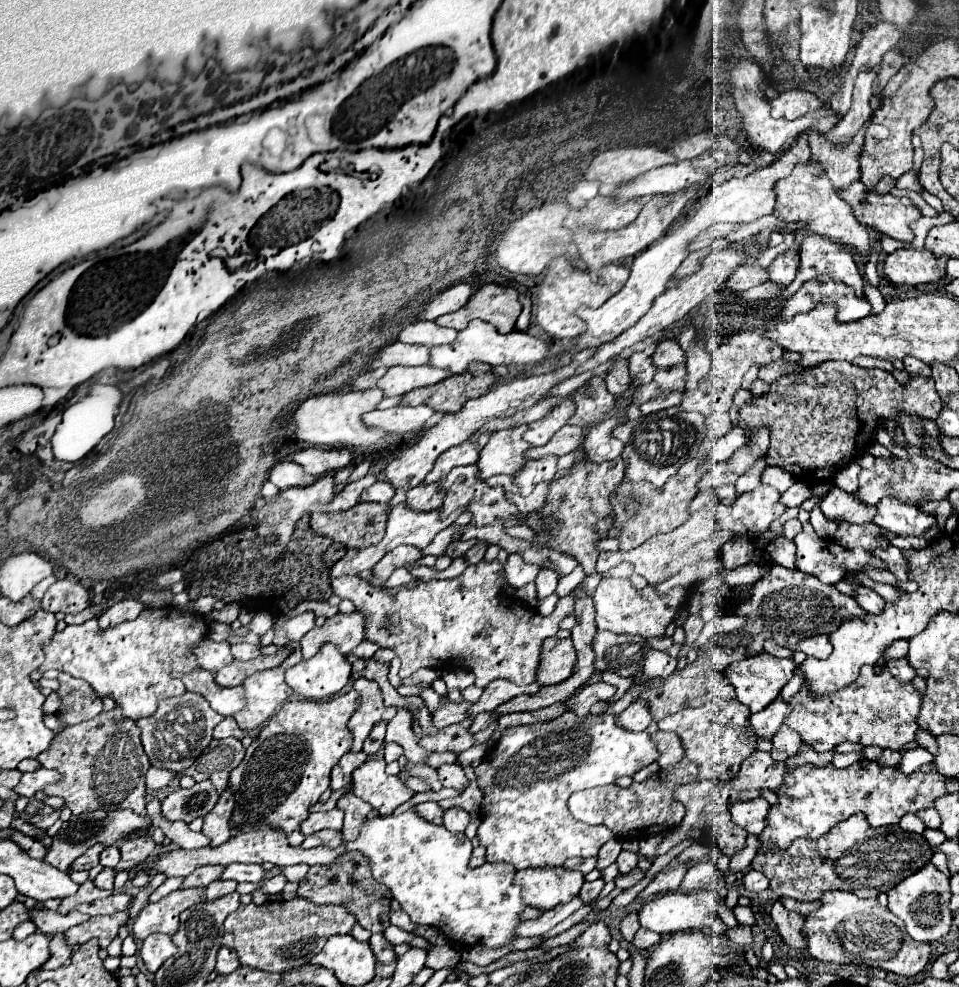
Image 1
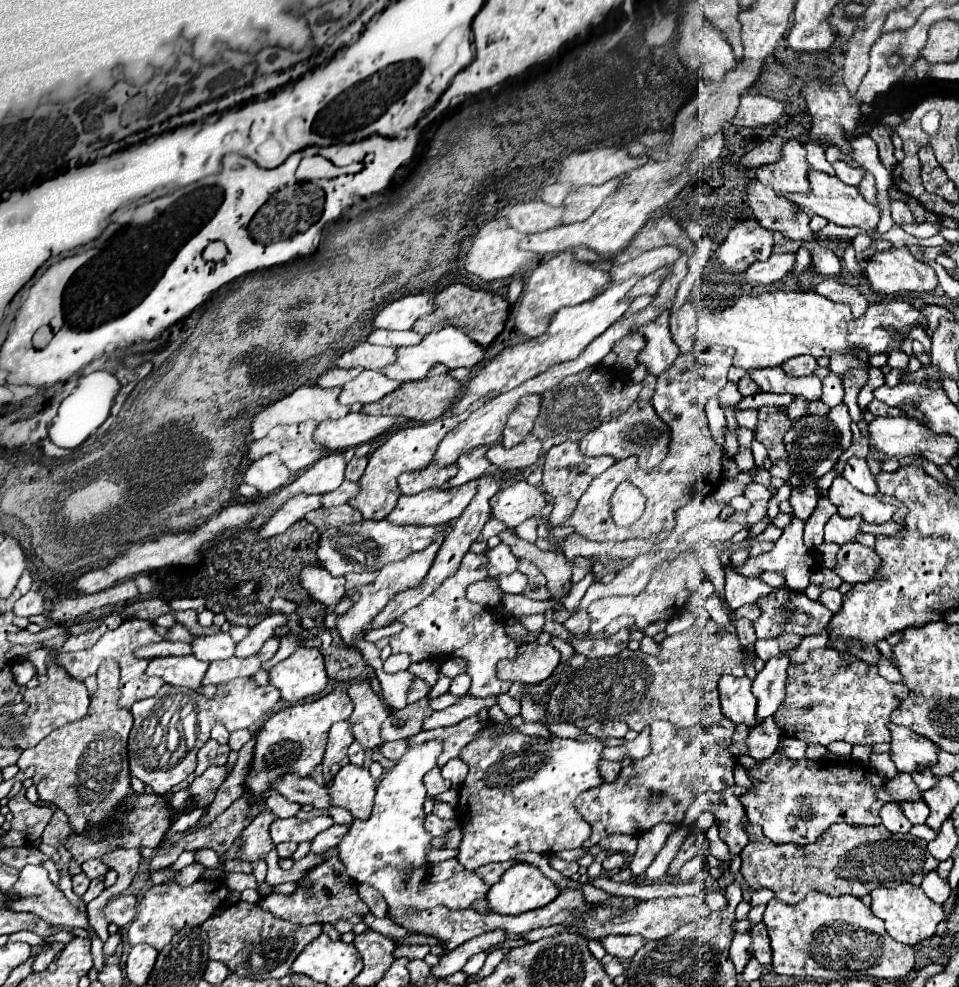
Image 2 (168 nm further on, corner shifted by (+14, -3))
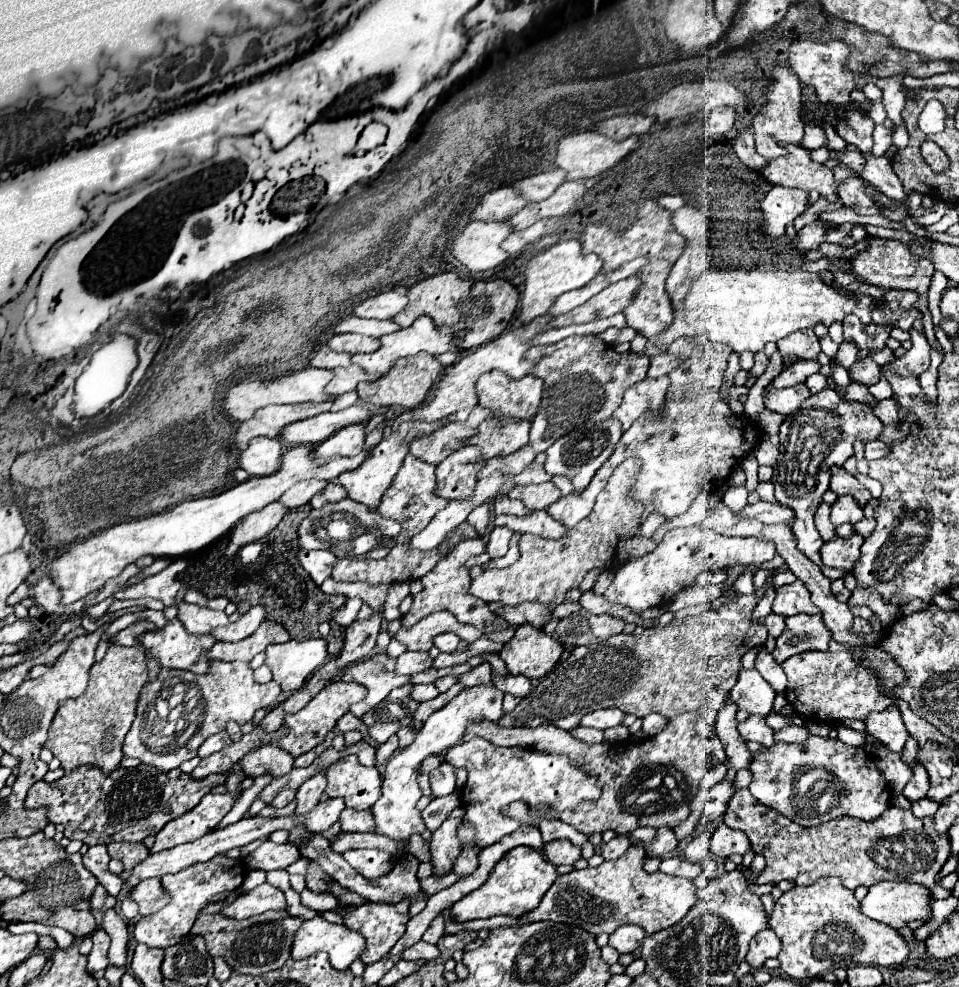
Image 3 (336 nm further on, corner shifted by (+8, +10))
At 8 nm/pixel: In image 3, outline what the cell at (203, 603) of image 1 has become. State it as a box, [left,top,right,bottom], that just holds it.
[112,558,188,606]

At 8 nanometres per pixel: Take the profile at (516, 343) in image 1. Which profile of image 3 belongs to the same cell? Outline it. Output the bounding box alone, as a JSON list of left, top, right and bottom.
[352,316,460,374]

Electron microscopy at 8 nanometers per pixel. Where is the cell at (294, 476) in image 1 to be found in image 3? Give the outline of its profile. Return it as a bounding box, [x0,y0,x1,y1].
[240,438,282,476]

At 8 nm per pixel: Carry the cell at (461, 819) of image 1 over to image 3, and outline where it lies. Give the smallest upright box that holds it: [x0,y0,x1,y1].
[430,762,456,796]

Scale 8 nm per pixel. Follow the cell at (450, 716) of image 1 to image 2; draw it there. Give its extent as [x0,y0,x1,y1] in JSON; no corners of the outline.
[382,697,434,741]

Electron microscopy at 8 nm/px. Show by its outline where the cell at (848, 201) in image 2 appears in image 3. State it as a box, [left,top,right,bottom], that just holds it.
[760,144,838,200]

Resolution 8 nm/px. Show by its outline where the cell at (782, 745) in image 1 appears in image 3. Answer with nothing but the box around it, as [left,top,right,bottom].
[738,716,774,748]

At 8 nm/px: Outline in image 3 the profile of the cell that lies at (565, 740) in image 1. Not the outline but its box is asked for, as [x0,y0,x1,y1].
[444,738,600,848]

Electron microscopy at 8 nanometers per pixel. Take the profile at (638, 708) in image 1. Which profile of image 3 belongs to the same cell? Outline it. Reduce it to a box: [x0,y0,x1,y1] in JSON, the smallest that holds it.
[580,708,624,730]

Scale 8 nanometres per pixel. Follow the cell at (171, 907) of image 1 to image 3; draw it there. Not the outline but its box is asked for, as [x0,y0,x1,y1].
[134,854,246,948]

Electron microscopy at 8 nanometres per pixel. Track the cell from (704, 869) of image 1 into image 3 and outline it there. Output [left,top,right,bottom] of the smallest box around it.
[684,832,710,862]

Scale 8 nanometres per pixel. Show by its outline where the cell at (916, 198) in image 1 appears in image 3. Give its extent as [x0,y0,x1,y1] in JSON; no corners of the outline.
[824,144,864,172]

